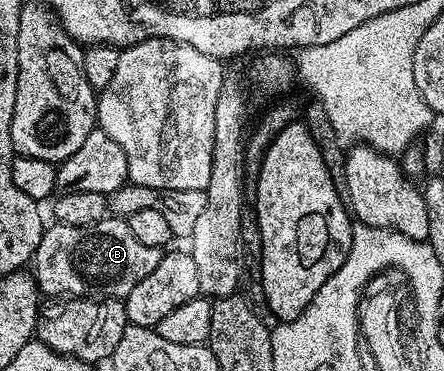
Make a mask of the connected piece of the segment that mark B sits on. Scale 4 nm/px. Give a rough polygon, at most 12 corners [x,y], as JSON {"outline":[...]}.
{"outline":[[121,218],[50,223],[31,261],[45,298],[124,298],[159,266]]}

